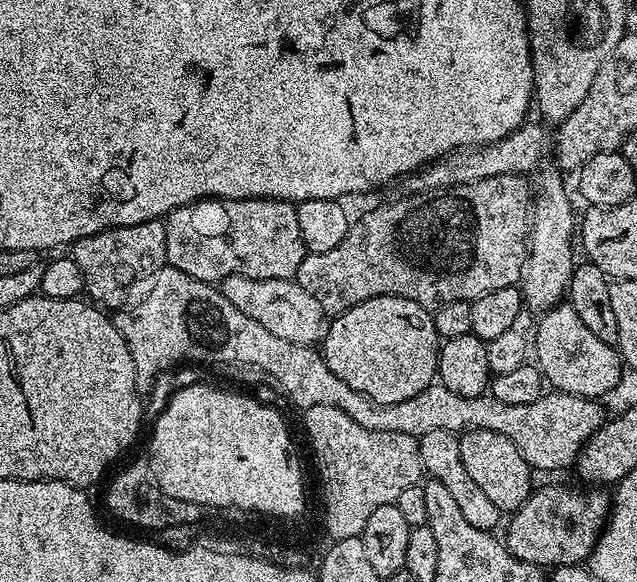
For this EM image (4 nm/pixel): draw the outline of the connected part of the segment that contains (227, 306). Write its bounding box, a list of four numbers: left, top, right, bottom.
[113,265,605,472]

